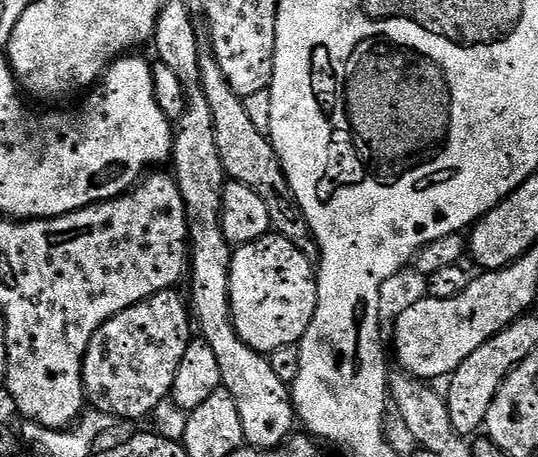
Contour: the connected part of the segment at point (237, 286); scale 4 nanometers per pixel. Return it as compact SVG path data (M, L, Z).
M275 233L263 235L233 250L230 265L230 309L234 329L250 349L271 353L291 343L299 344L306 333L316 308L316 273L309 256L303 255L286 237Z

